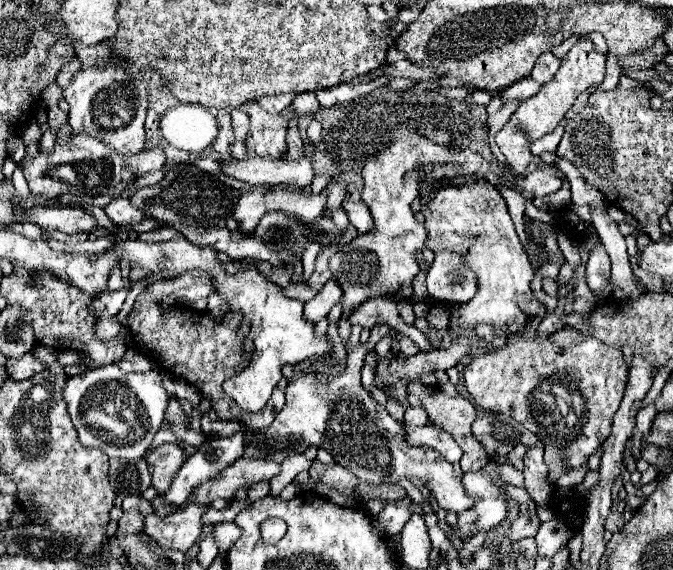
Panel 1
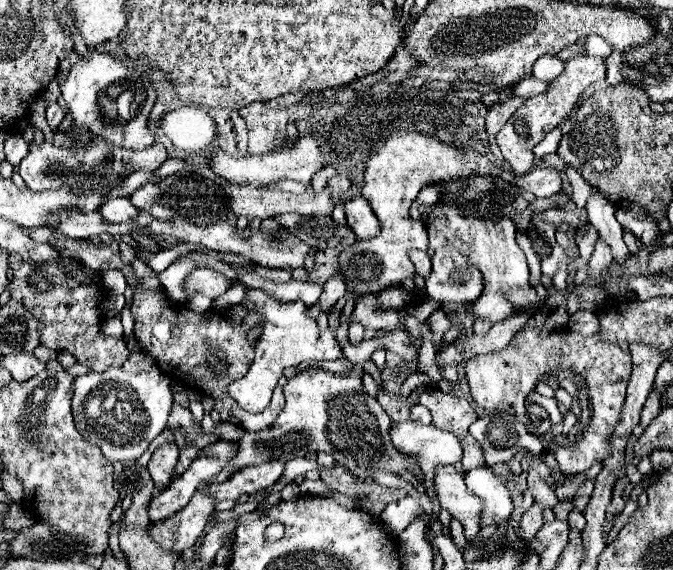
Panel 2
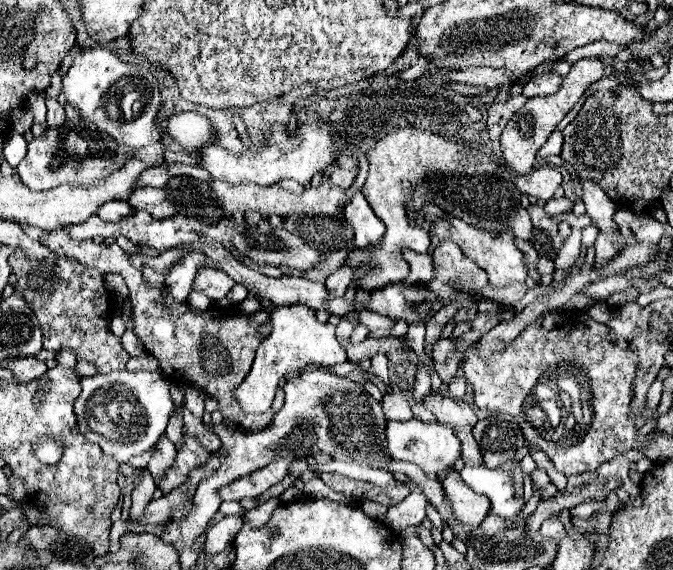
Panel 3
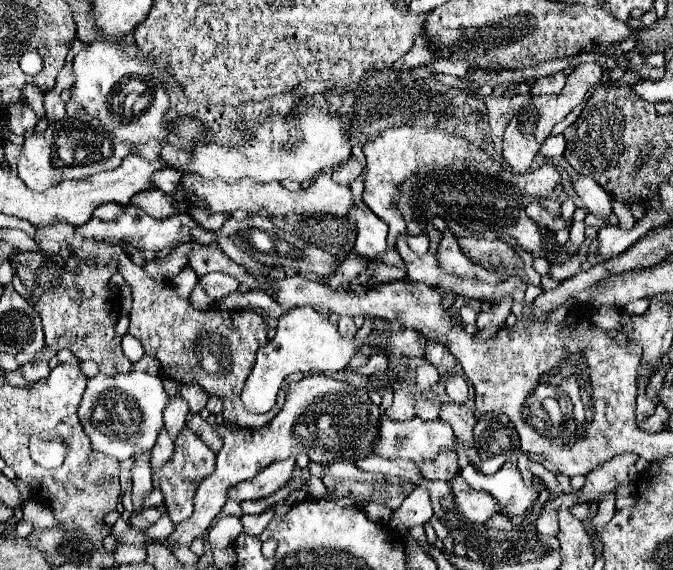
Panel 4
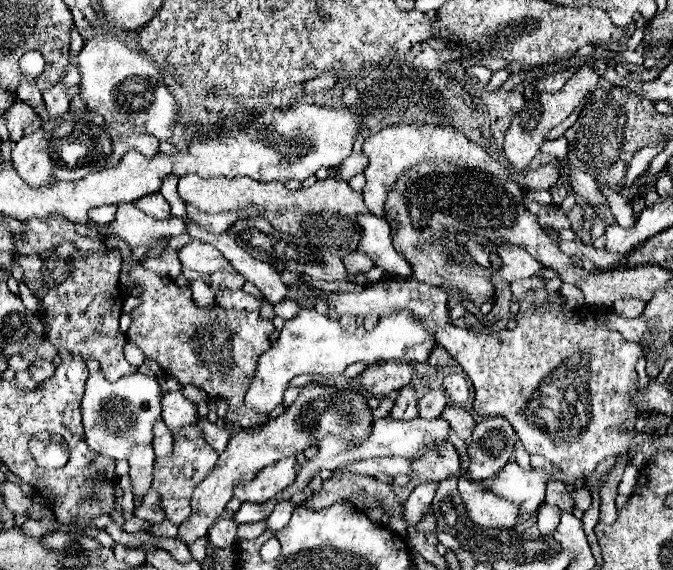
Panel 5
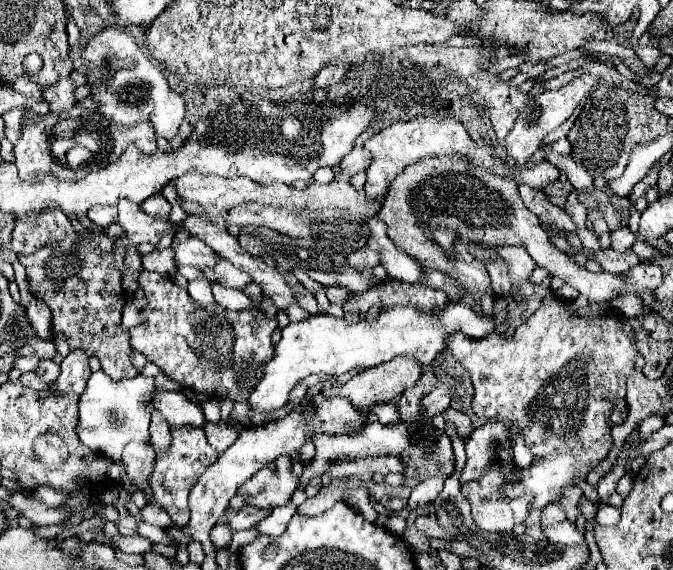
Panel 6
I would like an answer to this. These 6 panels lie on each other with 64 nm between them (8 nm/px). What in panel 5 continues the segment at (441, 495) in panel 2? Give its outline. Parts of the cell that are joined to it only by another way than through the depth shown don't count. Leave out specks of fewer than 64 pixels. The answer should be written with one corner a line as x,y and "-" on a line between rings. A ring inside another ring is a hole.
458,478
458,492
474,524
482,528
512,528
518,522
518,506
494,496
464,478

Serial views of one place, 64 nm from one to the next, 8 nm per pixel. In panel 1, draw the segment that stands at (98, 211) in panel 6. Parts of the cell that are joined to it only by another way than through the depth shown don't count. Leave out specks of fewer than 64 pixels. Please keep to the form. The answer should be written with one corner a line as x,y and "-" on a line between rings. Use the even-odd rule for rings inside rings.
116,198
104,206
104,212
114,224
140,224
144,220
144,212
134,208
128,198

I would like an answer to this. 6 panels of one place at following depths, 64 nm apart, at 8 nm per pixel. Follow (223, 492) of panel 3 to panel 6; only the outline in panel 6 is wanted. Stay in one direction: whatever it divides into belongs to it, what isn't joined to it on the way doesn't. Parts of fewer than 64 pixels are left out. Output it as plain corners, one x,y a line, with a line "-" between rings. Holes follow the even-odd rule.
284,464
278,470
262,468
250,482
244,482
238,488
238,496
244,498
246,504
258,508
276,508
290,502
292,492
296,490
298,476
290,470
290,464

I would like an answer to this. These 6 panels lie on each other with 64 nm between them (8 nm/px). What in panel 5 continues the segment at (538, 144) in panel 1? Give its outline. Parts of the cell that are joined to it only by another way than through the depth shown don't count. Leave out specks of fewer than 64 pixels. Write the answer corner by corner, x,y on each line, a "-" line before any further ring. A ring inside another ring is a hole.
560,136
556,140
546,140
542,146
540,146
540,152
552,156
552,158
564,158
566,156
566,138

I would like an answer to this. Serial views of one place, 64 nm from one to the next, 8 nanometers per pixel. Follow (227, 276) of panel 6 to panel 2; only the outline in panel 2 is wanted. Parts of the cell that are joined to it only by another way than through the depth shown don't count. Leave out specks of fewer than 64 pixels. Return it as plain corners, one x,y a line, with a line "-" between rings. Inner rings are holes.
196,268
188,280
186,280
186,294
188,298
196,296
196,292
202,292
208,298
216,298
220,294
224,294
230,286
230,280
224,278
220,272
212,270
212,268
-
198,286
202,290
198,290

